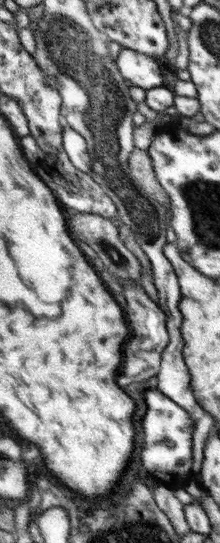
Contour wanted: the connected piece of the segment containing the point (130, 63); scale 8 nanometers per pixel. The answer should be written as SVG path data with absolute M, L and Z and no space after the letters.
M122 48L115 61L121 77L137 89L142 91L162 85L161 71L154 58Z

